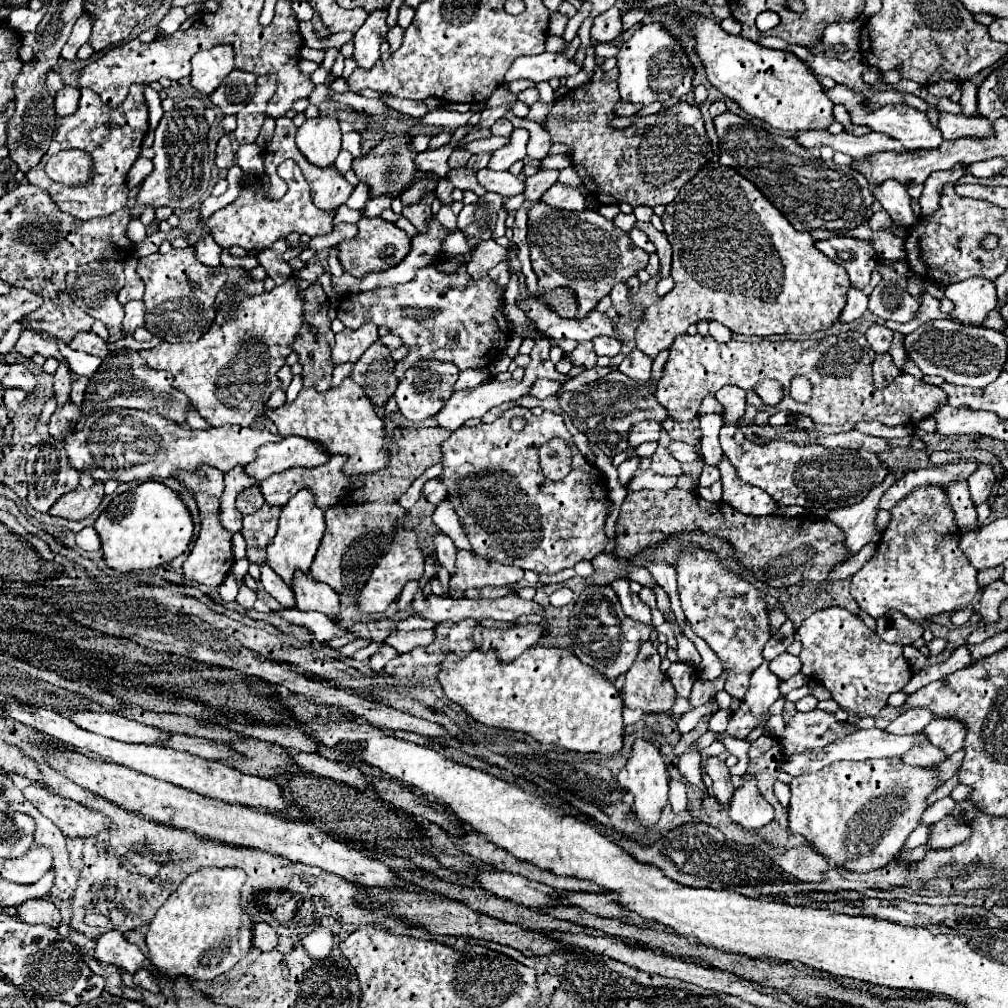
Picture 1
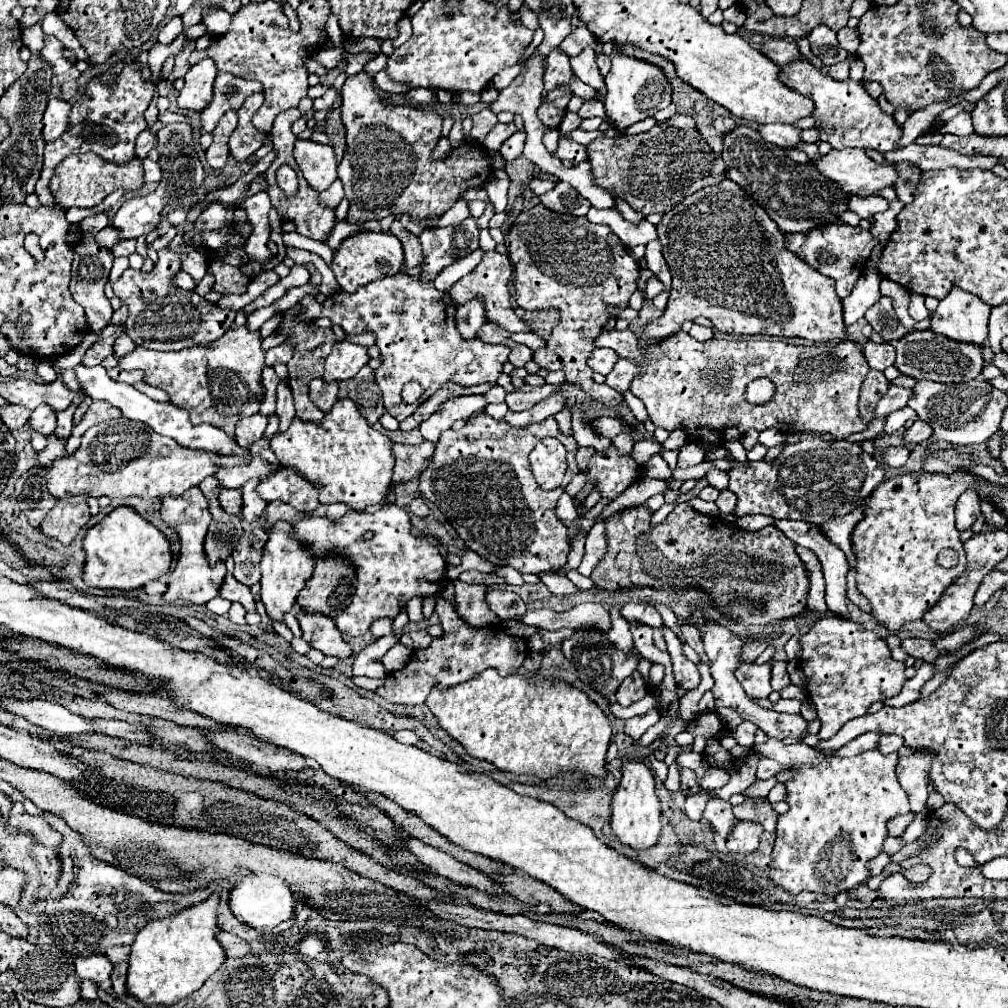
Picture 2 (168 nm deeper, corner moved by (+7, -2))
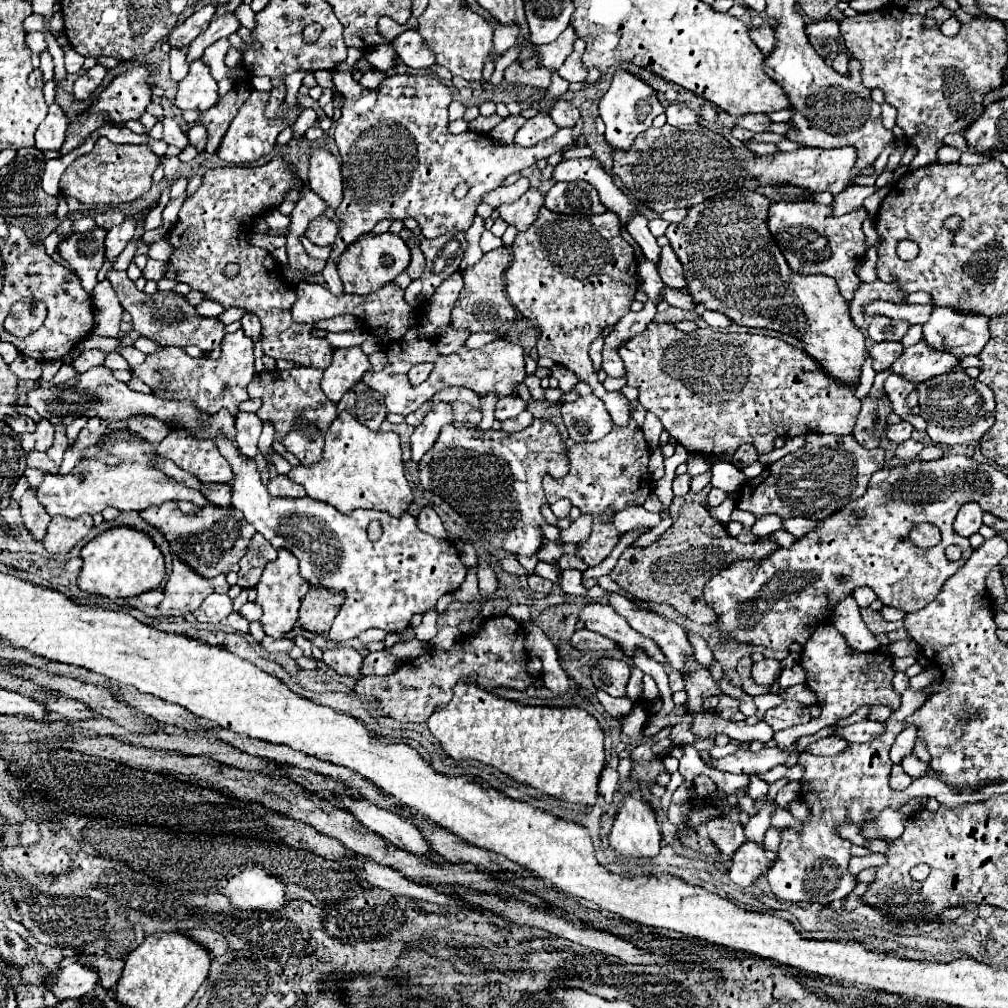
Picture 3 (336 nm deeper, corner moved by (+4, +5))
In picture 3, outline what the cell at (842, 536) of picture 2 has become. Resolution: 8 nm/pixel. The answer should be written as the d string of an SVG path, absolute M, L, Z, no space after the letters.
M791 518L783 522L783 530L787 530L789 534L793 534L795 538L799 538L801 534L813 530L813 526L817 526L817 522L809 522L805 518Z

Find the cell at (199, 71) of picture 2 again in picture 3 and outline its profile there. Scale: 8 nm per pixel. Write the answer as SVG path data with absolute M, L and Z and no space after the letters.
M193 60L189 74L177 84L175 106L181 110L205 112L217 102L217 82L201 60Z

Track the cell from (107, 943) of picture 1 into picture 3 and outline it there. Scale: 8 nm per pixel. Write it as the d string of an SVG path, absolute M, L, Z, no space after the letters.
M67 962L57 978L45 978L45 990L53 992L57 1000L81 998L97 986L97 974L93 970L85 970L85 966L77 966L77 962Z

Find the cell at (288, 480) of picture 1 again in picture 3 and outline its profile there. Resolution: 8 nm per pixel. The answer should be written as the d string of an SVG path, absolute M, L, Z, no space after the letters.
M287 476L273 478L267 488L269 488L271 496L285 496L285 498L303 498L305 496L305 488L289 482Z

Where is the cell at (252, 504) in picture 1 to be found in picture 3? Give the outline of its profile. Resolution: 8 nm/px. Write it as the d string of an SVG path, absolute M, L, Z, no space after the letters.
M203 484L199 490L209 502L217 506L229 506L231 504L231 490L229 486L217 486L217 484Z

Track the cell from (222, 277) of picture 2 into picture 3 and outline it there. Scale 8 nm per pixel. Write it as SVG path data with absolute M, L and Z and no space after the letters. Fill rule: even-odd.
M273 158L257 168L223 166L209 170L203 176L199 190L185 198L177 224L167 232L167 242L173 246L173 254L165 262L165 278L189 284L193 290L201 292L205 300L215 300L223 308L235 306L255 314L263 326L263 352L267 356L325 370L331 364L333 346L325 338L313 336L315 326L293 322L291 306L297 300L295 288L285 284L281 268L271 252L249 244L255 216L259 216L259 212L265 216L269 210L279 208L289 190L303 186L299 180L303 178L293 164L283 158ZM229 262L239 266L235 278L223 274Z

